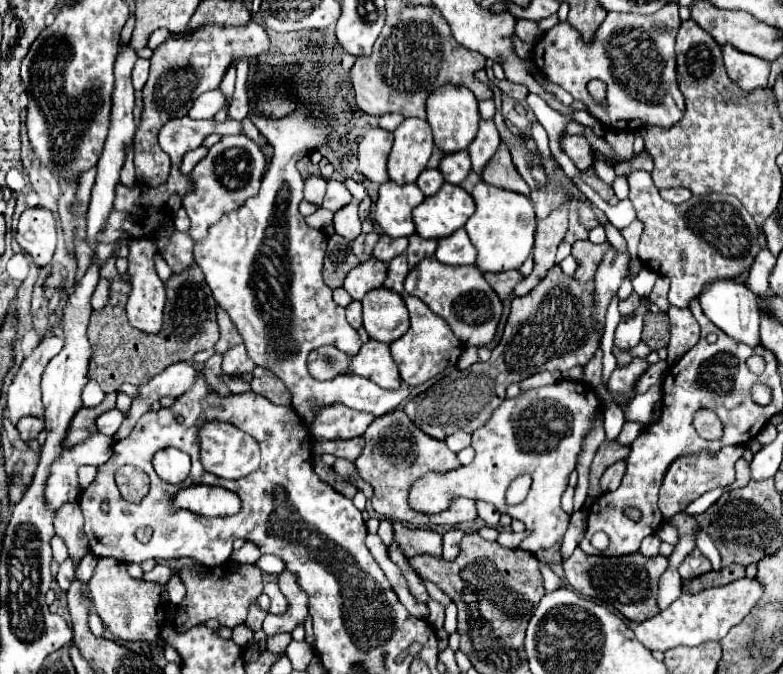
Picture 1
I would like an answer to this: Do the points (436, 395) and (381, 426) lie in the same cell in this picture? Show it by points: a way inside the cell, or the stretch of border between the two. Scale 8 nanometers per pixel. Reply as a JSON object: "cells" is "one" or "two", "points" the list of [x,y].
{"cells":"two","points":[[403,409],[406,415],[414,422],[414,425],[419,427],[425,434],[439,440],[445,440]]}

